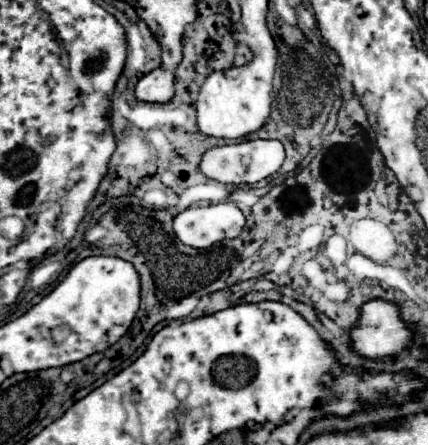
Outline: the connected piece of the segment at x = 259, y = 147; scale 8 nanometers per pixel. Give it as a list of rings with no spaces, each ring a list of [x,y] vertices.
[[[250,140],[240,144],[226,144],[220,148],[212,148],[204,154],[200,162],[200,170],[222,184],[254,184],[268,176],[272,176],[284,162],[284,146],[278,140]]]

